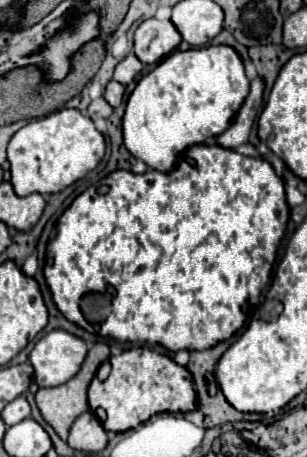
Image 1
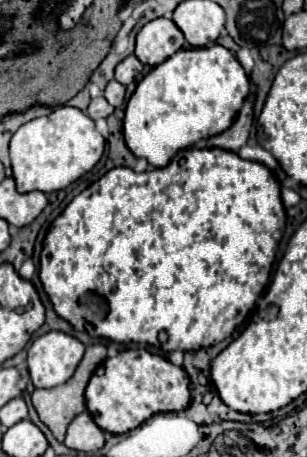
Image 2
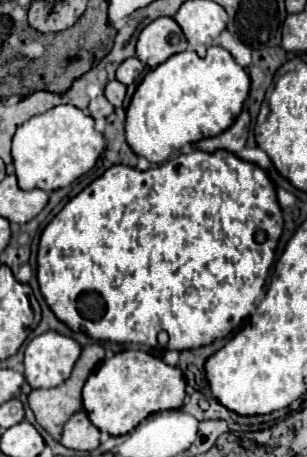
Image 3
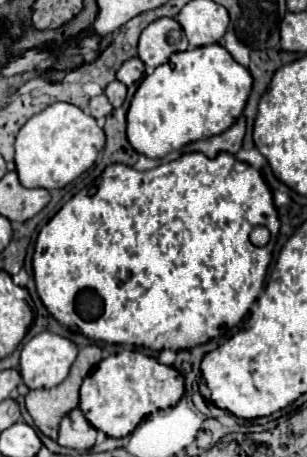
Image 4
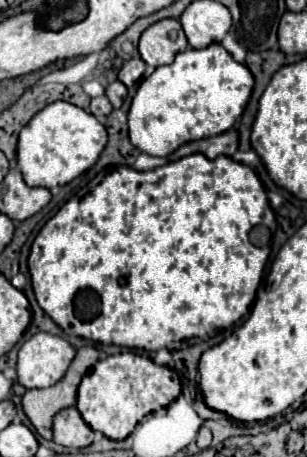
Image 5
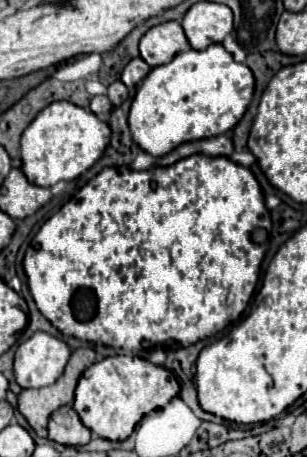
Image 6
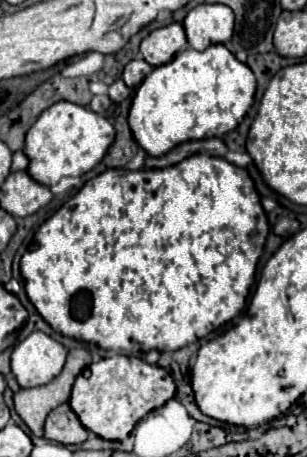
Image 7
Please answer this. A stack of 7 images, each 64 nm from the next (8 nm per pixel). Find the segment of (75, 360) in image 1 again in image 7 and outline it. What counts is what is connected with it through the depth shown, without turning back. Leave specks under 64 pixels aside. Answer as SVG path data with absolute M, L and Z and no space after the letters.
M32 332L12 352L12 374L20 388L52 382L64 368L68 350L44 332Z

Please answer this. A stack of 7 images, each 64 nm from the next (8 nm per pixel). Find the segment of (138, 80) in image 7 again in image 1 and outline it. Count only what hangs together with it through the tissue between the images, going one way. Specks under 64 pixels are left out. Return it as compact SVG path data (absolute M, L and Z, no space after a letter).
M128 54L114 70L114 80L120 82L120 84L130 84L142 70L142 62L134 56L134 54Z

